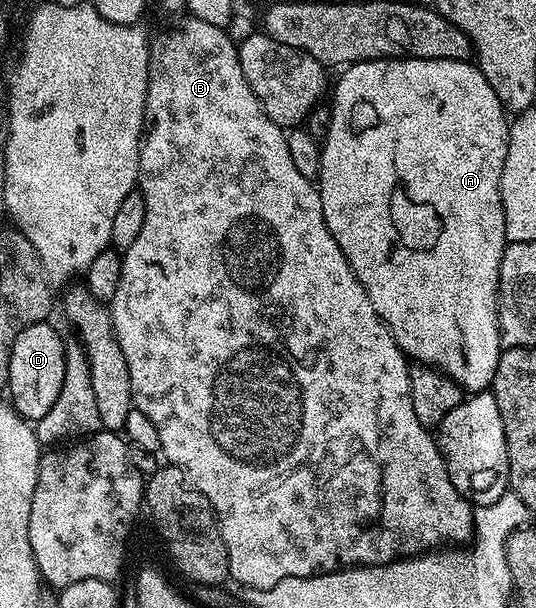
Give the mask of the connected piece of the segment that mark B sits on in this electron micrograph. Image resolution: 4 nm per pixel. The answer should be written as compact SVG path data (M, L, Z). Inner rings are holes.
M193 17L187 18L187 23L179 31L170 31L162 40L153 44L150 53L150 76L148 77L148 93L146 94L146 126L142 132L142 144L138 154L137 190L144 197L144 226L136 241L122 255L122 272L120 286L116 288L116 297L108 304L110 320L114 326L114 336L120 345L120 353L124 353L124 361L128 361L128 377L132 381L132 397L134 410L144 413L152 425L156 425L156 433L160 433L160 451L165 462L172 467L179 467L190 478L190 484L212 505L218 517L218 525L222 528L222 540L228 553L230 579L238 582L239 588L272 589L272 585L280 585L288 577L312 577L327 575L348 567L375 567L381 563L393 563L396 559L408 559L411 555L425 555L427 551L445 548L447 545L466 545L474 538L474 507L452 485L448 477L448 469L438 452L438 440L416 417L416 409L412 409L412 393L410 392L410 368L402 350L396 345L392 333L384 325L384 321L372 309L368 301L368 293L364 293L364 285L352 273L340 245L336 245L336 237L328 233L328 225L324 221L322 198L317 186L308 177L303 177L292 165L292 157L288 153L286 131L269 119L238 64L238 48L231 39L226 27L210 25L206 21Z

